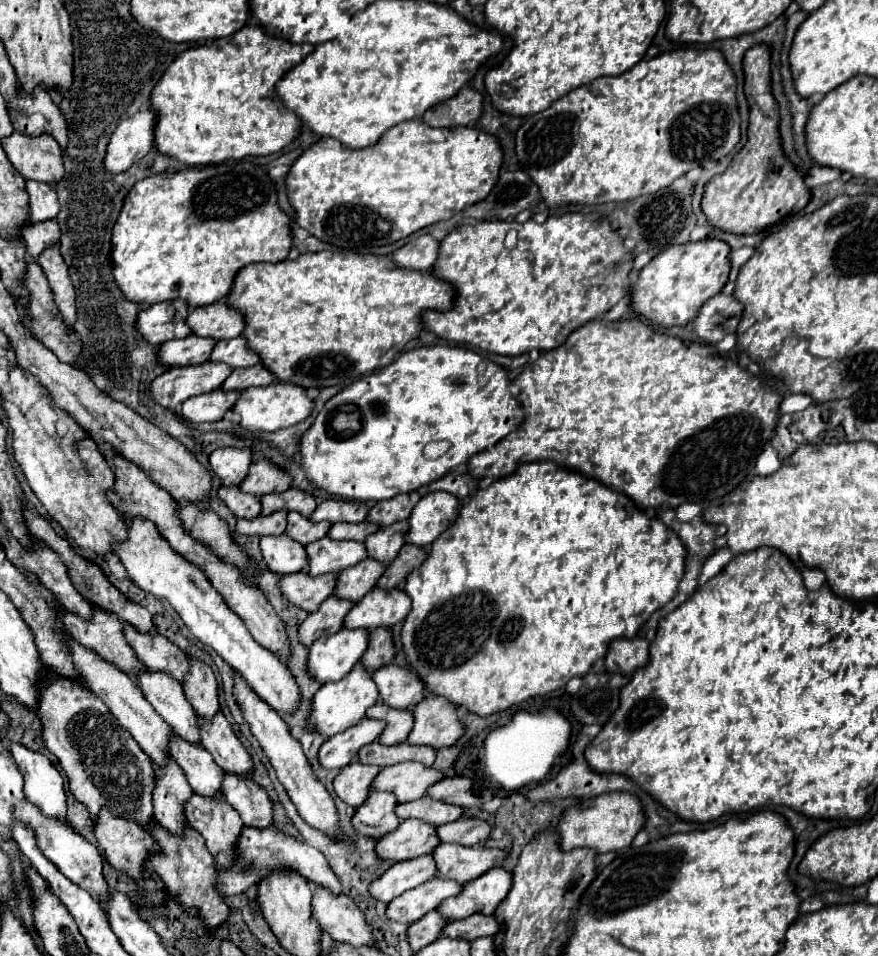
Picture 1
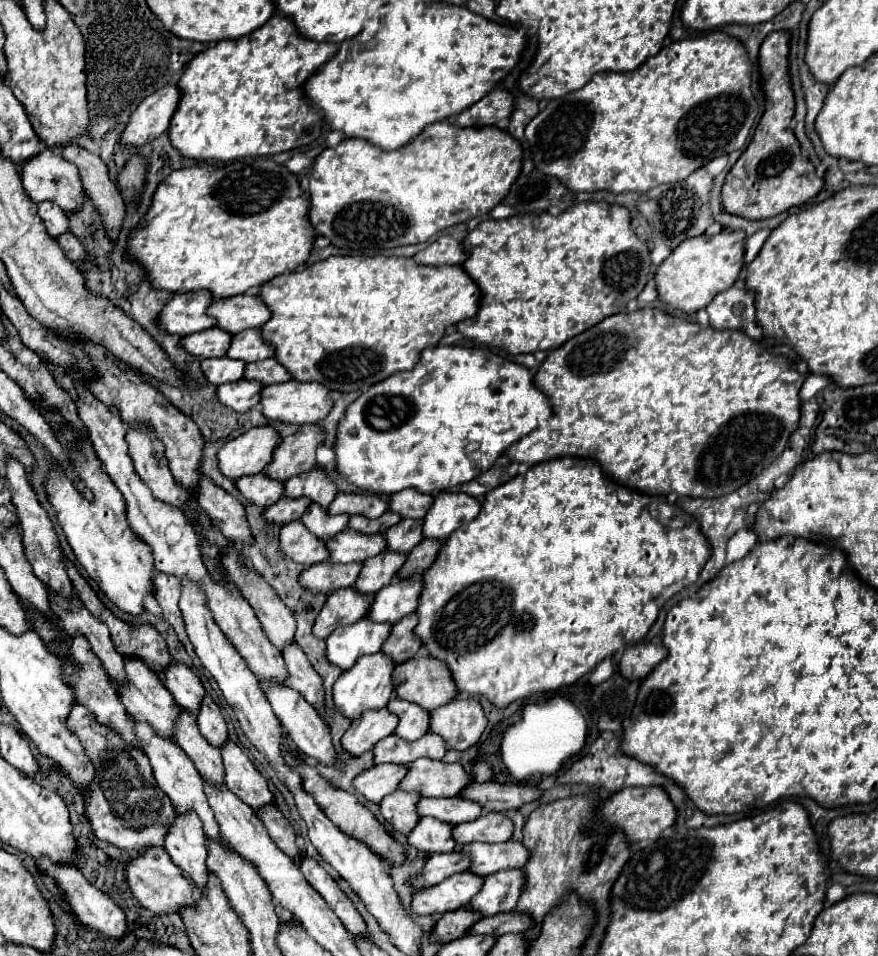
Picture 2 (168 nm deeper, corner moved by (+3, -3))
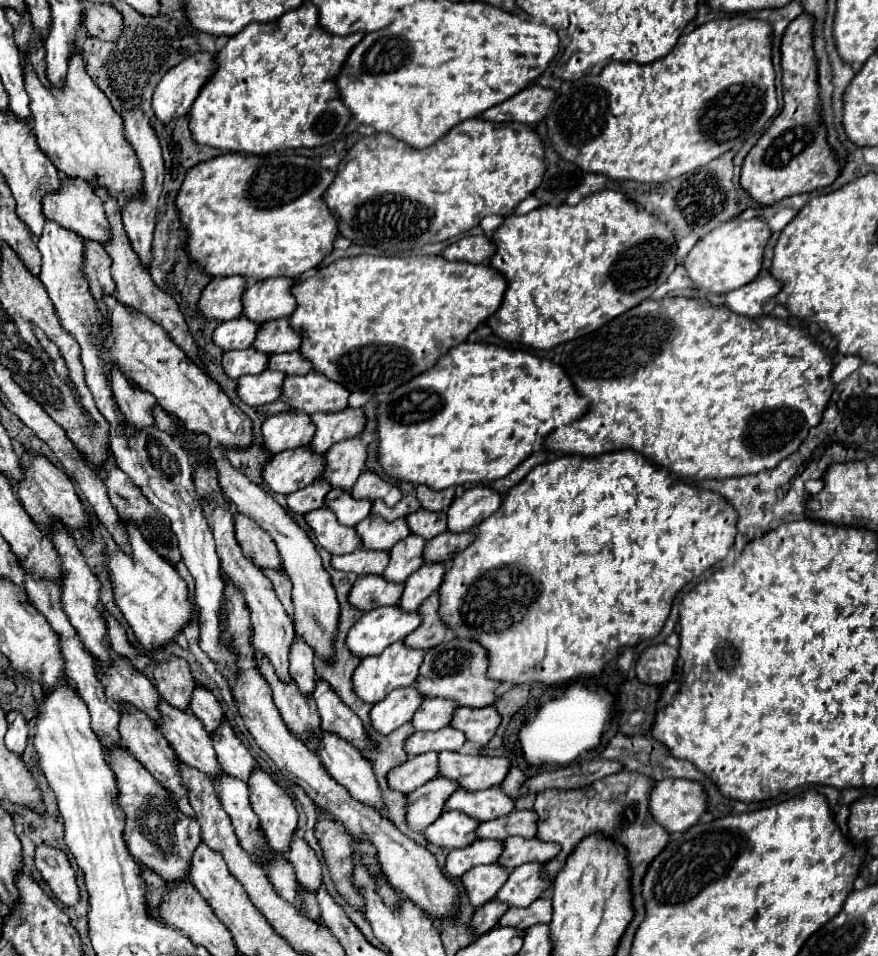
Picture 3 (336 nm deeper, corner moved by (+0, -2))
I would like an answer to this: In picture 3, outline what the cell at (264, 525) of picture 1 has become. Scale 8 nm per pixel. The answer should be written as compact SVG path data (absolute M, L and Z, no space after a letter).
M313 482L309 486L305 486L303 490L297 490L293 494L287 496L287 506L289 512L293 514L307 514L311 510L317 510L323 506L325 494L331 490L331 486L325 482Z

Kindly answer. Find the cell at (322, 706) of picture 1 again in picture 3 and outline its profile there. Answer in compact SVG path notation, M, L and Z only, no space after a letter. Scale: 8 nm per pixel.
M395 642L389 648L385 648L379 656L367 656L359 662L359 666L353 672L353 692L357 698L361 698L365 704L377 704L383 700L391 690L403 688L403 686L413 686L417 674L419 674L419 664L423 660L425 652L421 650L411 650L403 642Z

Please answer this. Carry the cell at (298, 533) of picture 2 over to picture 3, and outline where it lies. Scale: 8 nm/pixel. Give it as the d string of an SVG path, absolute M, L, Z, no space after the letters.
M319 508L305 514L305 522L309 528L317 534L317 542L331 554L347 554L355 552L359 548L359 536L355 534L355 528L341 526L335 518L335 514L327 508Z

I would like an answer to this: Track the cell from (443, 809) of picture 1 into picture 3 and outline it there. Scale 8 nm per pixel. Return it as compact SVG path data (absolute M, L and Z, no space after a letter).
M499 786L479 792L467 792L459 788L447 798L445 810L459 810L479 822L487 822L509 814L513 810L513 798L505 796Z

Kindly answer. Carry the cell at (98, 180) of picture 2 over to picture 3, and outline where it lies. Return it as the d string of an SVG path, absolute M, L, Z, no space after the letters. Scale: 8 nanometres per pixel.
M101 192L101 198L103 198L103 206L105 206L105 214L107 214L107 220L109 220L109 228L111 228L111 240L103 246L107 248L109 256L113 258L113 280L117 284L117 290L115 290L115 298L119 302L123 302L125 306L129 308L135 308L139 312L143 312L149 320L153 320L155 324L159 324L165 334L179 346L185 350L185 354L189 358L193 358L197 354L197 348L195 348L195 342L187 330L187 324L179 312L179 306L177 302L173 300L173 296L165 294L163 290L159 290L147 268L143 268L143 264L139 264L139 258L135 256L135 252L131 252L131 244L127 244L127 232L123 232L123 220L121 220L121 206L119 206L119 200L111 200L111 196L107 196L107 192Z

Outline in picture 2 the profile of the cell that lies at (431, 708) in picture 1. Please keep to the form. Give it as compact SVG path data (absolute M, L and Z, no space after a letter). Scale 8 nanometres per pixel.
M454 699L452 703L434 709L430 731L446 739L450 749L470 749L488 725L480 703L472 699Z

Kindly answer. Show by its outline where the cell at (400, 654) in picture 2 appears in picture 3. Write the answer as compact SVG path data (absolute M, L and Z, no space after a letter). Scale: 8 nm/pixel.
M433 592L419 608L419 616L421 616L421 624L419 628L415 628L403 642L409 648L417 648L417 650L429 650L433 646L437 646L443 636L447 626L439 620L437 614L439 608L439 600L437 600L437 592Z

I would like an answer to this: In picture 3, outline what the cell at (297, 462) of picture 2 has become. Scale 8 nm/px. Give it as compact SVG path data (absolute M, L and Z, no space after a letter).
M345 408L333 414L313 414L311 422L315 424L315 436L307 448L325 454L333 444L357 436L365 426L365 416L359 408Z

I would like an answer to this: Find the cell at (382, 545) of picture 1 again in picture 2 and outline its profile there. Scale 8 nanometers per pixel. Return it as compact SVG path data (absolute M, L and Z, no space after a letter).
M402 519L392 529L386 531L386 541L390 551L410 553L422 539L424 539L422 519Z

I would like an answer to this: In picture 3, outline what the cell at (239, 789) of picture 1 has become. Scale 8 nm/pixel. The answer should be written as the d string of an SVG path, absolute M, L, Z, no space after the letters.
M293 834L293 838L291 838L287 858L295 868L299 884L311 892L317 890L321 884L321 864L317 860L313 848L303 838L299 838L297 834Z

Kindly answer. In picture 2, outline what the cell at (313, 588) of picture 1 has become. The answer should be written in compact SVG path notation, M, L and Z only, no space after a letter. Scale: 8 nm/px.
M328 561L316 563L302 571L300 583L312 593L334 593L342 587L352 587L362 571L364 563L346 563L346 565L330 565Z

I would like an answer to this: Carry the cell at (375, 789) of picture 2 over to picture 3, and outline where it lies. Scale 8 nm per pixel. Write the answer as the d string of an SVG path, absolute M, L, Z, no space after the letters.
M425 752L391 768L387 774L387 784L395 792L409 794L427 780L433 780L435 776L437 776L437 754Z

